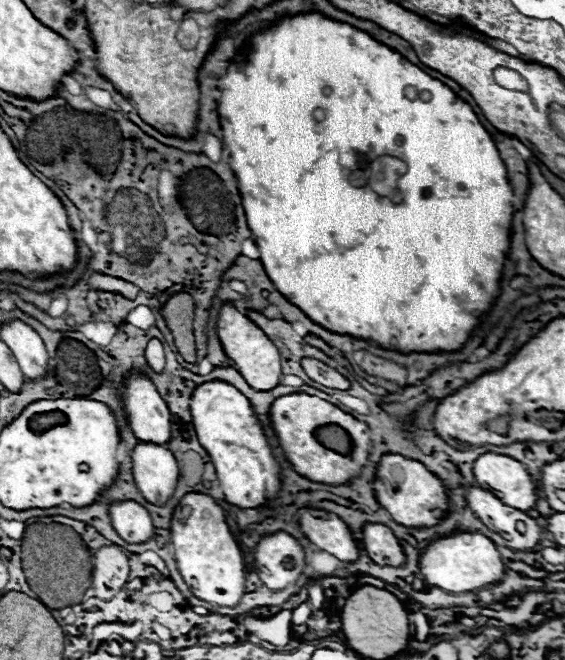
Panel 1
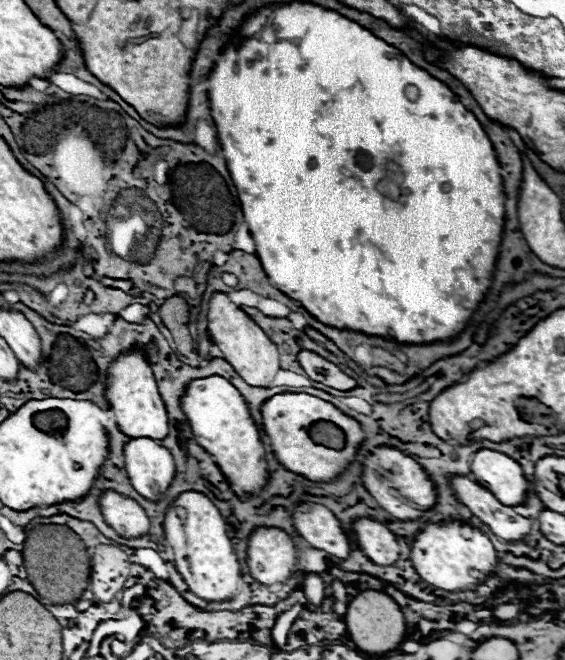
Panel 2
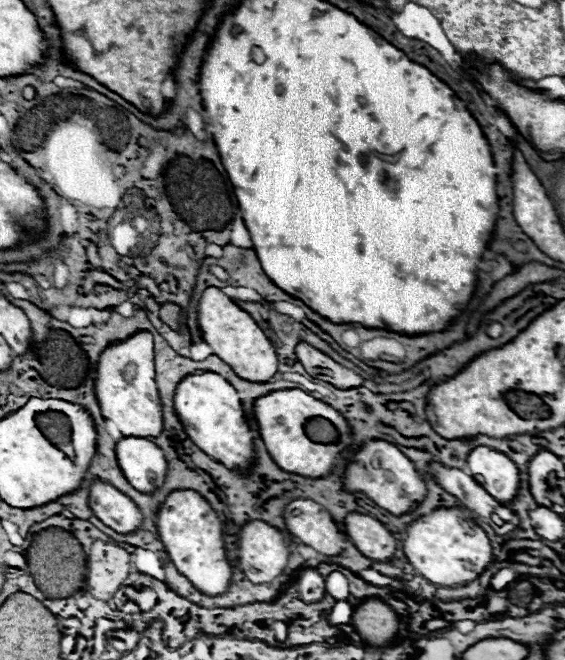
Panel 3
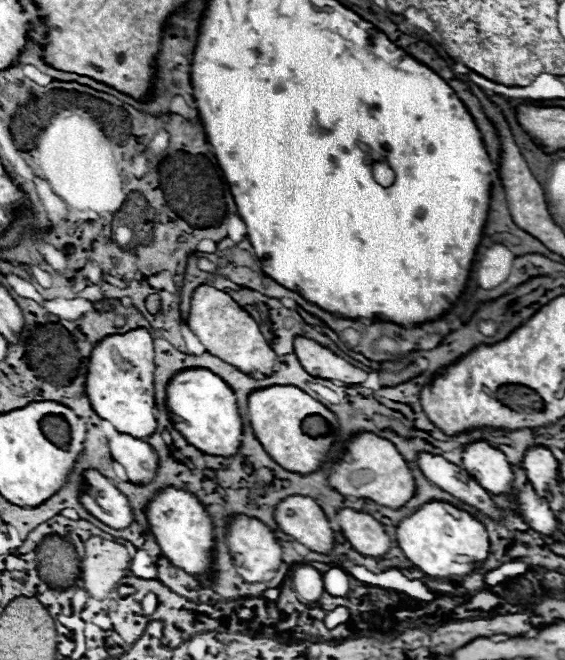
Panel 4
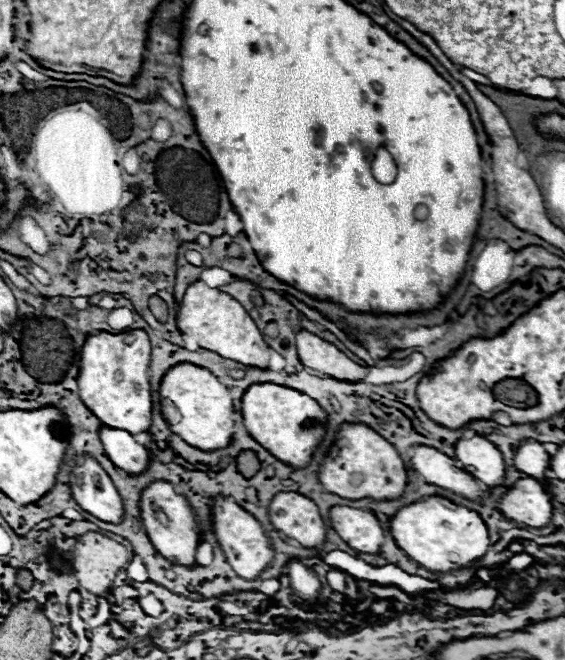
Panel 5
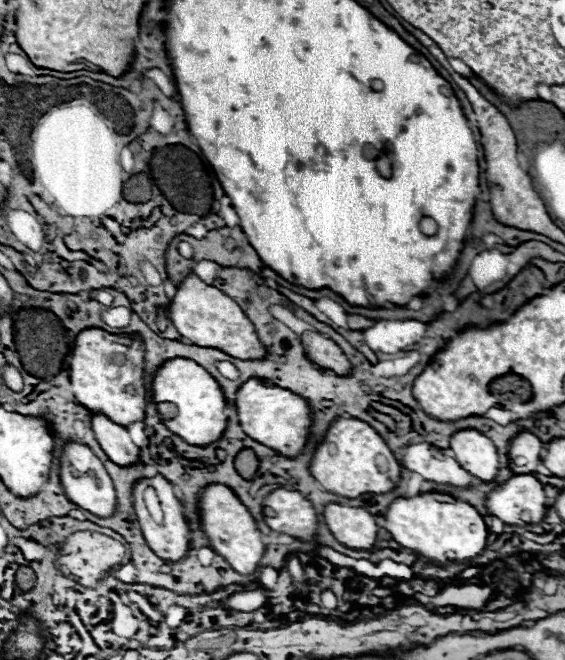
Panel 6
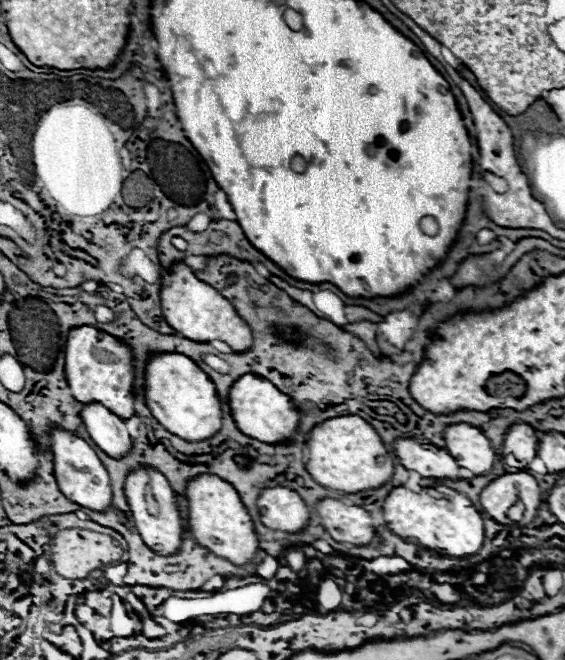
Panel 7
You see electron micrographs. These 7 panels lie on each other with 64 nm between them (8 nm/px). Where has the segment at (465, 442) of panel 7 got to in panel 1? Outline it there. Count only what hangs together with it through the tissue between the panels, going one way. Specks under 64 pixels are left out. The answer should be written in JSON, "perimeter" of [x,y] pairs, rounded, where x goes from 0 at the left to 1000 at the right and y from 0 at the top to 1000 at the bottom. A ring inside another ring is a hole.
{"perimeter":[[[857,688],[839,700],[839,724],[846,739],[871,745],[896,767],[917,773],[949,770],[952,739],[927,703],[910,694]]]}

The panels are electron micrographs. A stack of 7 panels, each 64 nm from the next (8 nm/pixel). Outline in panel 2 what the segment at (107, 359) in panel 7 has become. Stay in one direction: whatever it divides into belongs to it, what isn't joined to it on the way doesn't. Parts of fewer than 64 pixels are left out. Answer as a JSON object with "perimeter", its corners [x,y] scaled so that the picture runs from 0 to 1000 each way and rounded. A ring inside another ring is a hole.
{"perimeter":[[[230,533],[195,552],[191,561],[191,588],[188,603],[202,621],[205,639],[212,652],[230,664],[265,664],[265,667],[290,667],[297,661],[297,624],[280,597],[276,576],[269,567],[265,552],[258,548],[255,536]]]}

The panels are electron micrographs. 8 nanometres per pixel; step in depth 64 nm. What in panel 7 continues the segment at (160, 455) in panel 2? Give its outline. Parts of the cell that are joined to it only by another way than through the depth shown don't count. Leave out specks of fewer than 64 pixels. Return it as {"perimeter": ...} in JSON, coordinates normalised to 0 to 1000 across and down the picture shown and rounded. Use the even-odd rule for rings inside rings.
{"perimeter":[[[149,612],[145,633],[156,658],[184,682],[195,694],[219,694],[234,682],[234,667],[223,652],[223,642],[191,624],[188,615],[177,612]]]}

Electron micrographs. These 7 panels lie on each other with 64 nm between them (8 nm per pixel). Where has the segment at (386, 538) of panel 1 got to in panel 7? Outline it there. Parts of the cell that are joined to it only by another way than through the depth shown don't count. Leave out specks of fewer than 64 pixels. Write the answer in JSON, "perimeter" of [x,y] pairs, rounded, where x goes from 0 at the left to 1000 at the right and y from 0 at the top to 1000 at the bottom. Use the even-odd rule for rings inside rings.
{"perimeter":[[[573,755],[559,764],[559,773],[570,797],[598,821],[648,827],[665,809],[655,779],[637,767],[612,767],[602,758]]]}

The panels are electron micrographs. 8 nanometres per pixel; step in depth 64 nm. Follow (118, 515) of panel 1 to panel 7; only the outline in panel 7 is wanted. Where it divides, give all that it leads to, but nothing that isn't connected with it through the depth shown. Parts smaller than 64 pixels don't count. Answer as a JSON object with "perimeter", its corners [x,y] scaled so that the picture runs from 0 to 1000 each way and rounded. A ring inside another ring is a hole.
{"perimeter":[[[113,652],[92,655],[92,685],[96,685],[96,721],[106,736],[106,745],[145,770],[188,776],[198,767],[198,733],[170,685],[145,664],[135,664],[127,655]]]}

